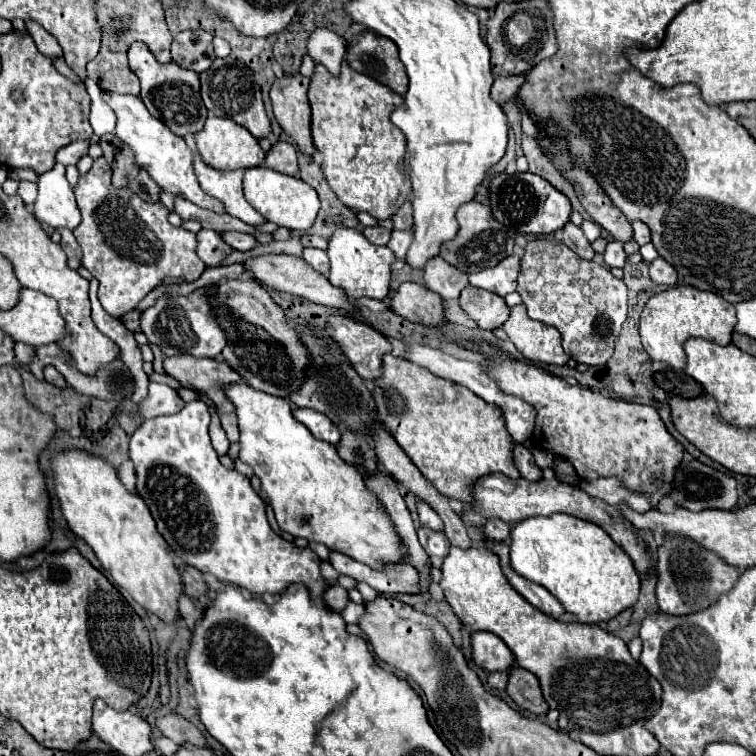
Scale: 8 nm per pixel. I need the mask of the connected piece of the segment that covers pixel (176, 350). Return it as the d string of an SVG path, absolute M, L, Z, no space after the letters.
M203 287L193 291L191 295L161 295L149 309L141 315L141 331L147 335L151 345L157 345L163 355L195 355L195 357L215 357L227 345L227 337L219 323L215 321L215 313L211 313L211 293L215 287Z

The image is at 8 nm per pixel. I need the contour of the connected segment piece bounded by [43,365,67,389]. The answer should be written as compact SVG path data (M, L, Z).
M51 365L51 367L45 367L43 373L45 373L45 379L47 379L49 383L57 385L59 389L65 389L65 387L67 387L67 381L63 381L63 375L61 375L53 365Z

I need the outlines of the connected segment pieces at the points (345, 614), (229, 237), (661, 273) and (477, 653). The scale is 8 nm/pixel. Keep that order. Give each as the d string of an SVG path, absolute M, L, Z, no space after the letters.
M351 601L341 611L341 617L345 619L345 623L359 623L361 615L363 615L363 605L357 605L357 603L351 603Z
M223 231L223 233L219 233L219 235L221 235L221 239L223 239L229 247L233 247L233 249L237 249L237 251L249 251L249 249L253 249L253 247L257 245L257 241L255 241L253 237L249 237L247 233Z
M657 257L651 267L649 267L649 275L655 283L661 283L661 285L675 285L677 283L677 271L673 265L669 265L665 259Z
M479 631L471 635L471 641L473 641L473 661L481 669L489 673L507 671L515 663L511 649L497 635Z

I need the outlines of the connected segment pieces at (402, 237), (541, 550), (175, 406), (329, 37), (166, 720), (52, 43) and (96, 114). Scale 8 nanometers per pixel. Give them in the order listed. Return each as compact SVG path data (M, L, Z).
M393 231L393 233L391 233L391 239L389 239L387 247L389 247L389 249L395 253L395 257L397 257L393 269L401 269L401 267L405 265L405 253L407 253L411 241L413 241L411 231Z
M565 513L519 521L511 529L511 567L525 579L549 589L559 599L563 609L573 613L579 623L603 623L613 619L617 613L637 603L641 587L639 575L627 553L599 525Z
M149 383L149 395L139 405L139 415L143 419L151 419L157 415L173 415L181 411L185 401L179 397L179 393L167 385L161 383Z
M317 29L311 33L309 39L309 57L315 63L321 63L327 67L331 75L339 75L343 57L345 57L345 39L337 33L331 33L329 29Z
M169 713L161 719L157 719L157 727L165 737L175 741L177 745L191 743L195 747L207 747L207 741L201 735L201 731L191 721L187 721L185 717L181 717L177 713Z
M25 21L25 27L27 27L27 33L33 37L37 49L39 49L43 55L47 55L47 57L51 57L51 59L61 57L61 47L59 47L59 43L57 43L39 23L35 23L35 21Z
M87 79L85 81L85 87L91 95L91 115L89 115L89 121L91 121L91 127L95 133L113 133L115 131L115 113L111 113L111 107L103 101L101 97L101 89L97 87L95 81Z

